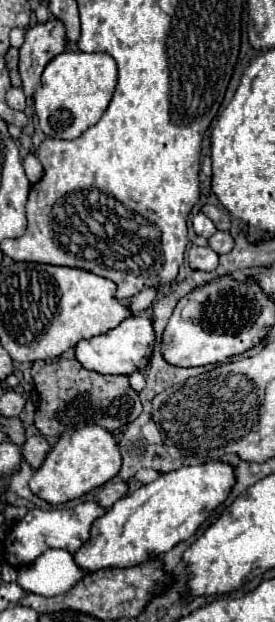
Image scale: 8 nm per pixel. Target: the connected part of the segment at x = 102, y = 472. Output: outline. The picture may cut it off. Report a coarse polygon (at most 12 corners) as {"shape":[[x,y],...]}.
{"shape":[[96,424],[62,434],[30,490],[62,504],[106,484],[122,456]]}

